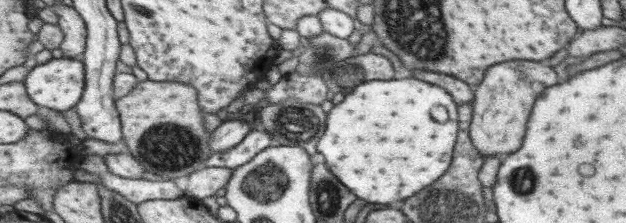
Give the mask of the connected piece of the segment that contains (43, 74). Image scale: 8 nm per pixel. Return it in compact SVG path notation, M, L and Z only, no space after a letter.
M64 56L60 59L52 59L30 69L24 83L29 96L43 110L52 109L61 113L69 109L75 109L82 99L86 87L84 61L79 58L71 59Z

